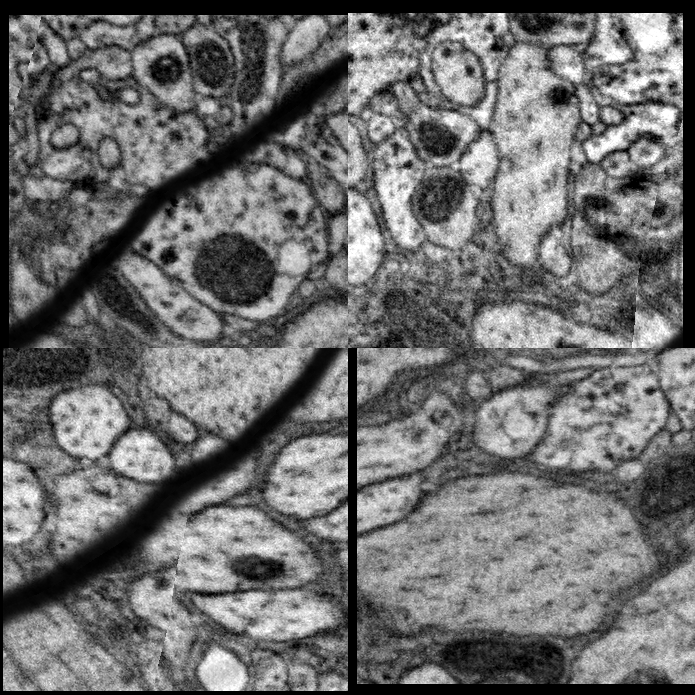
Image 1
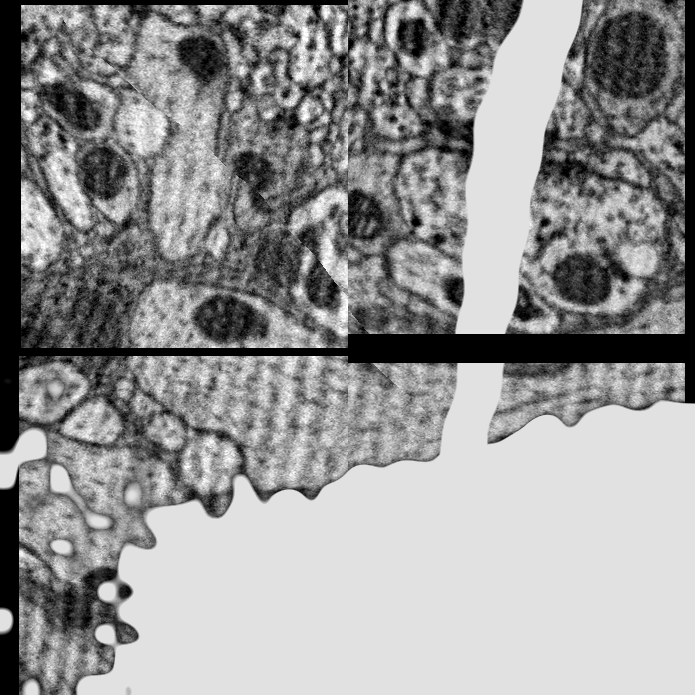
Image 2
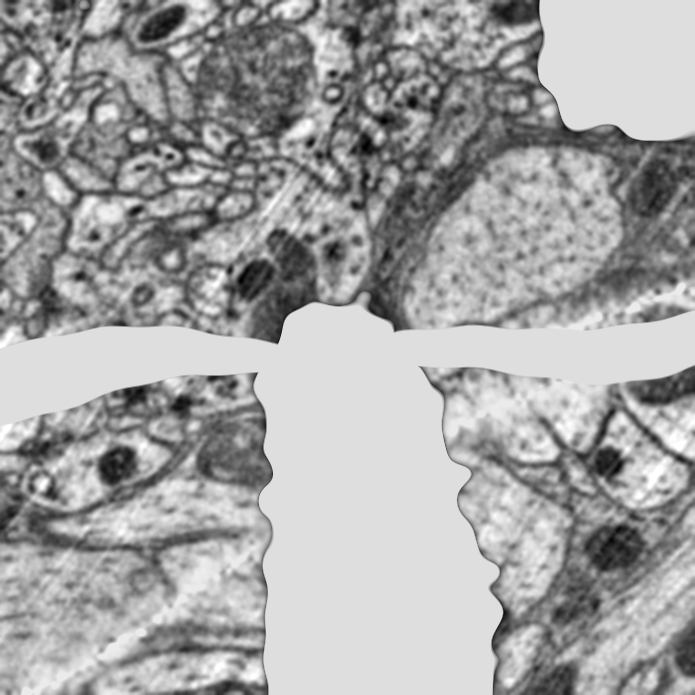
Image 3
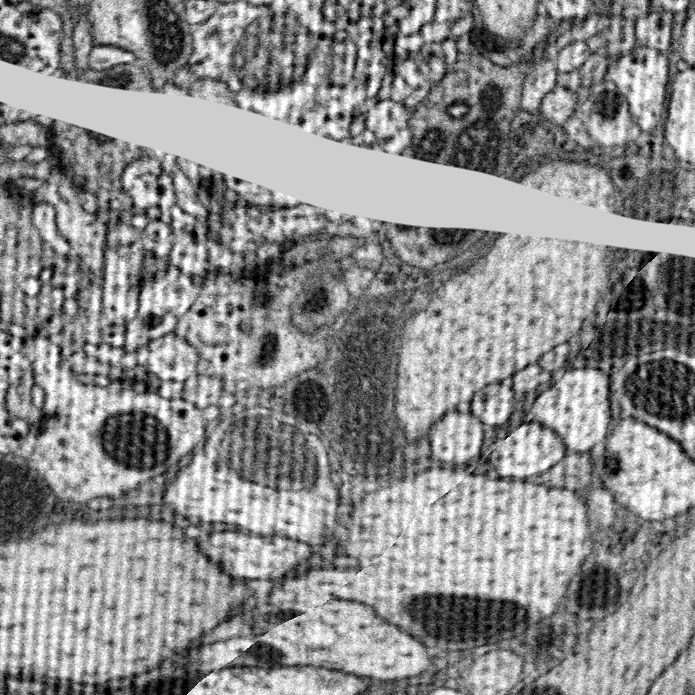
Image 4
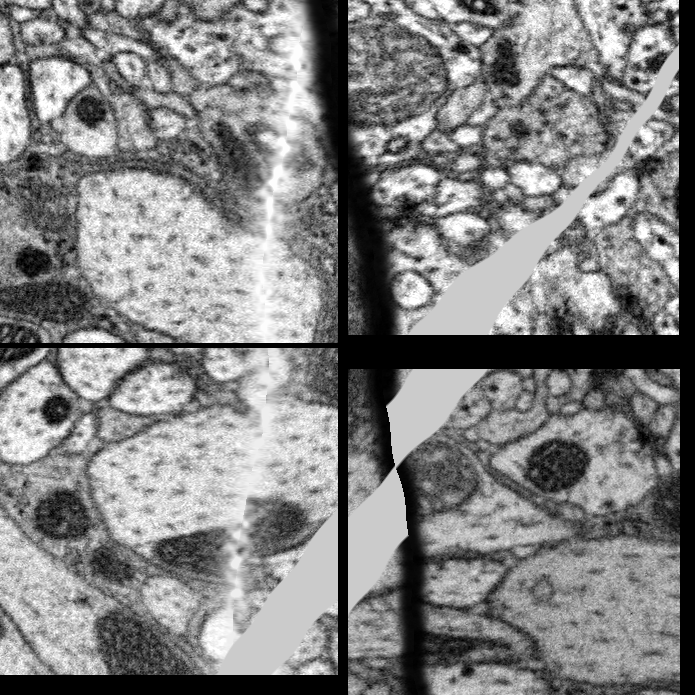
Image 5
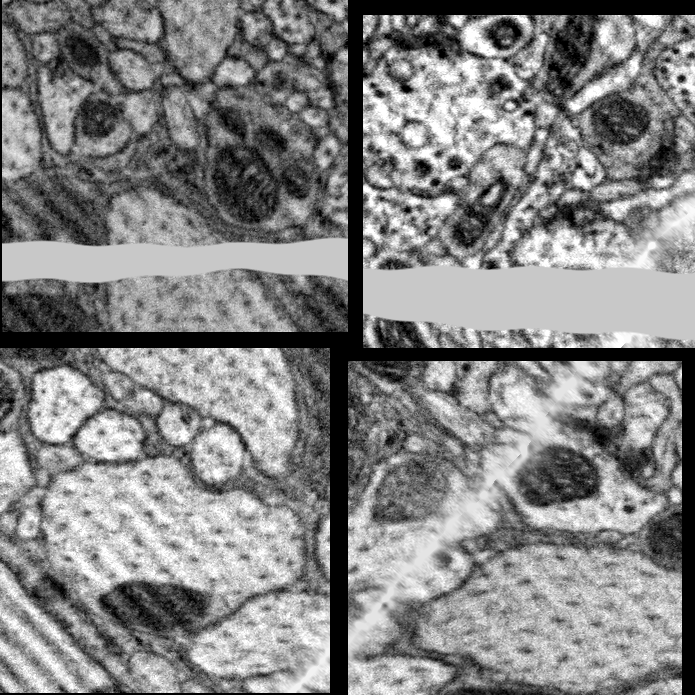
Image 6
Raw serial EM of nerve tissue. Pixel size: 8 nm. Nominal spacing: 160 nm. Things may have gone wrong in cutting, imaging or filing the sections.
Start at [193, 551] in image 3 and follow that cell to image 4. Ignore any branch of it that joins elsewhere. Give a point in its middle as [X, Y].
[264, 557]

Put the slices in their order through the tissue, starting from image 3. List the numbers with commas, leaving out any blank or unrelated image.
3, 5, 4, 6, 1, 2

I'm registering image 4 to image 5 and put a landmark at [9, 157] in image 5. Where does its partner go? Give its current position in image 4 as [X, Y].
[686, 140]

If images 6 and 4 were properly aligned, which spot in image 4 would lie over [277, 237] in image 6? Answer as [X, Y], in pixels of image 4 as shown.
[420, 277]

